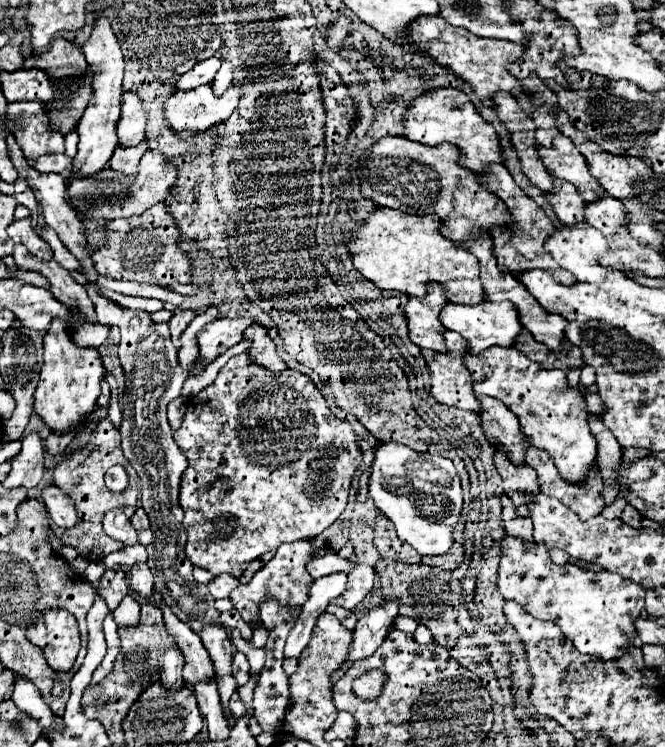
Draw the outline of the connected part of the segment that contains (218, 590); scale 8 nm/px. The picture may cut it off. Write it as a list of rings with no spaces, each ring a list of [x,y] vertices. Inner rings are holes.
[[[221,574],[221,576],[215,576],[215,578],[211,580],[209,592],[211,592],[211,596],[213,596],[215,600],[219,600],[219,598],[229,598],[231,590],[237,588],[237,586],[239,586],[239,580],[237,580],[235,576],[225,576],[225,574]]]

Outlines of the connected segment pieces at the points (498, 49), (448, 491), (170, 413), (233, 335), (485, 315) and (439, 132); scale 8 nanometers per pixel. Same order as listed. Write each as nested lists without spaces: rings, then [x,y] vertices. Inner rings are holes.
[[[421,18],[417,24],[413,24],[413,40],[421,44],[421,52],[435,58],[435,62],[451,68],[453,74],[463,78],[473,86],[479,100],[487,106],[495,108],[495,102],[491,96],[495,92],[523,92],[521,82],[509,72],[509,66],[517,60],[521,60],[525,48],[521,44],[505,42],[505,40],[489,40],[489,38],[477,38],[471,32],[465,32],[465,28],[455,28],[447,24],[443,18]]]
[[[387,442],[375,452],[371,468],[369,494],[381,514],[395,524],[397,536],[409,542],[419,554],[445,554],[453,544],[451,536],[463,508],[461,480],[453,462],[443,456],[431,456],[403,444]]]
[[[179,396],[167,405],[167,418],[173,430],[179,428],[182,422],[182,418],[187,410],[187,400],[187,398]]]
[[[221,318],[221,320],[215,320],[213,324],[207,324],[207,326],[197,334],[197,342],[201,344],[201,360],[197,360],[197,362],[209,364],[209,362],[215,360],[219,354],[223,354],[227,348],[231,348],[233,344],[241,342],[245,330],[247,330],[253,322],[255,322],[253,318]]]
[[[481,302],[477,306],[463,306],[463,304],[447,304],[441,310],[441,324],[445,324],[447,330],[459,332],[467,342],[471,354],[481,354],[491,346],[503,346],[503,348],[515,348],[515,338],[521,334],[523,326],[519,320],[519,312],[509,302]]]
[[[439,88],[419,96],[407,110],[403,136],[425,146],[439,146],[443,142],[455,144],[461,150],[461,164],[473,172],[485,172],[485,168],[491,164],[505,164],[503,148],[493,124],[483,120],[473,102],[461,90]]]

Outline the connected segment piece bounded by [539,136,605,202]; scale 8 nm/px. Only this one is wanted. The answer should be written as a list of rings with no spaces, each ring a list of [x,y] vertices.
[[[557,136],[551,148],[539,148],[539,156],[557,178],[569,180],[581,192],[583,200],[593,202],[599,194],[605,194],[601,190],[601,184],[597,184],[597,180],[593,180],[593,176],[589,174],[585,156],[581,156],[577,146],[569,138]]]

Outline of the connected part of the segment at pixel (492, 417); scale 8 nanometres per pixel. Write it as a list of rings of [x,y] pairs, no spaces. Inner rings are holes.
[[[477,396],[477,398],[483,404],[483,412],[479,414],[479,418],[489,442],[493,446],[503,448],[509,460],[513,460],[513,464],[525,464],[525,454],[531,444],[529,440],[525,440],[515,414],[509,412],[509,408],[505,408],[499,400],[487,396]]]

